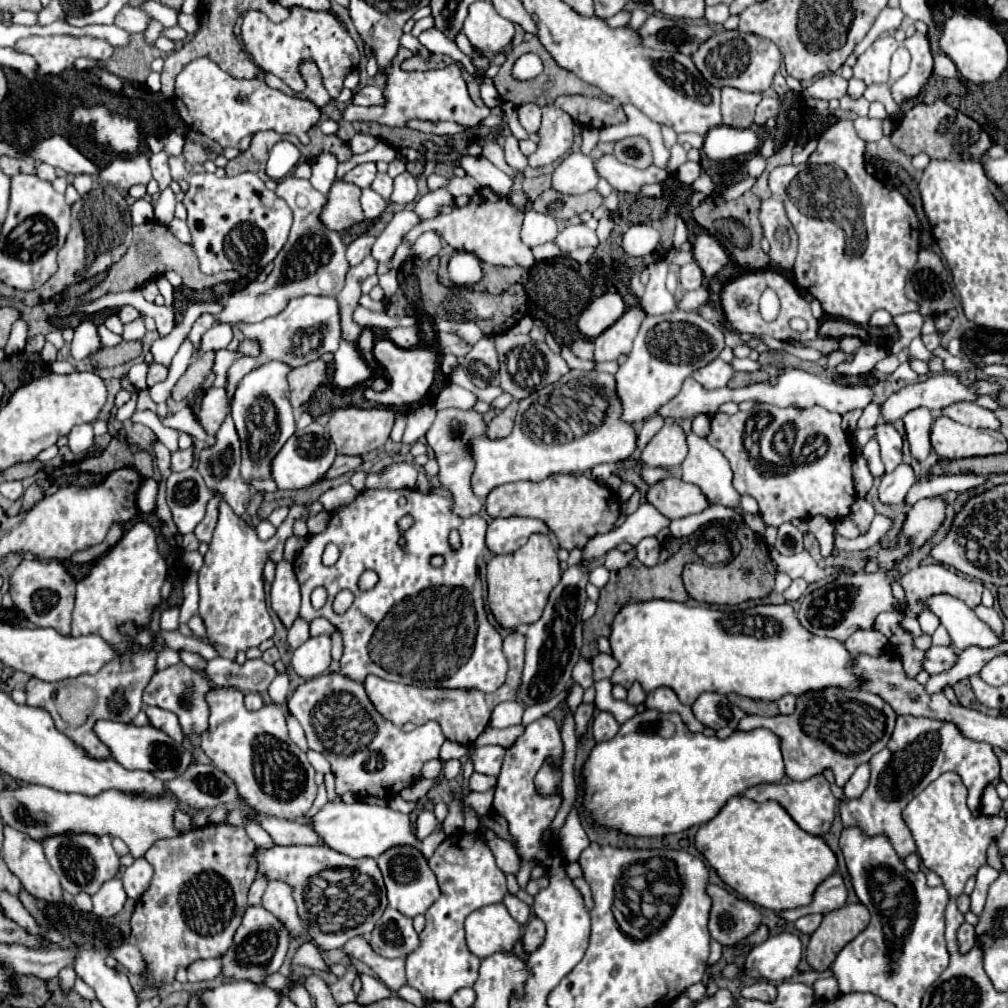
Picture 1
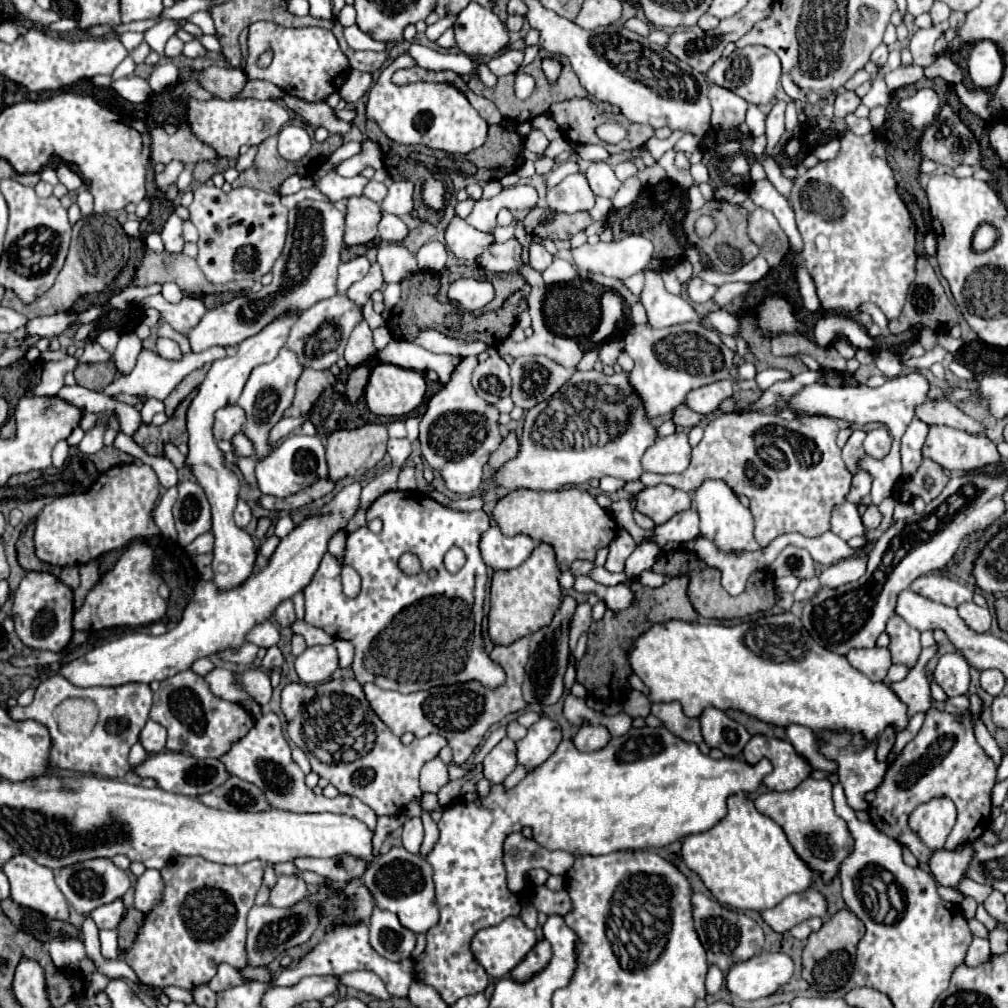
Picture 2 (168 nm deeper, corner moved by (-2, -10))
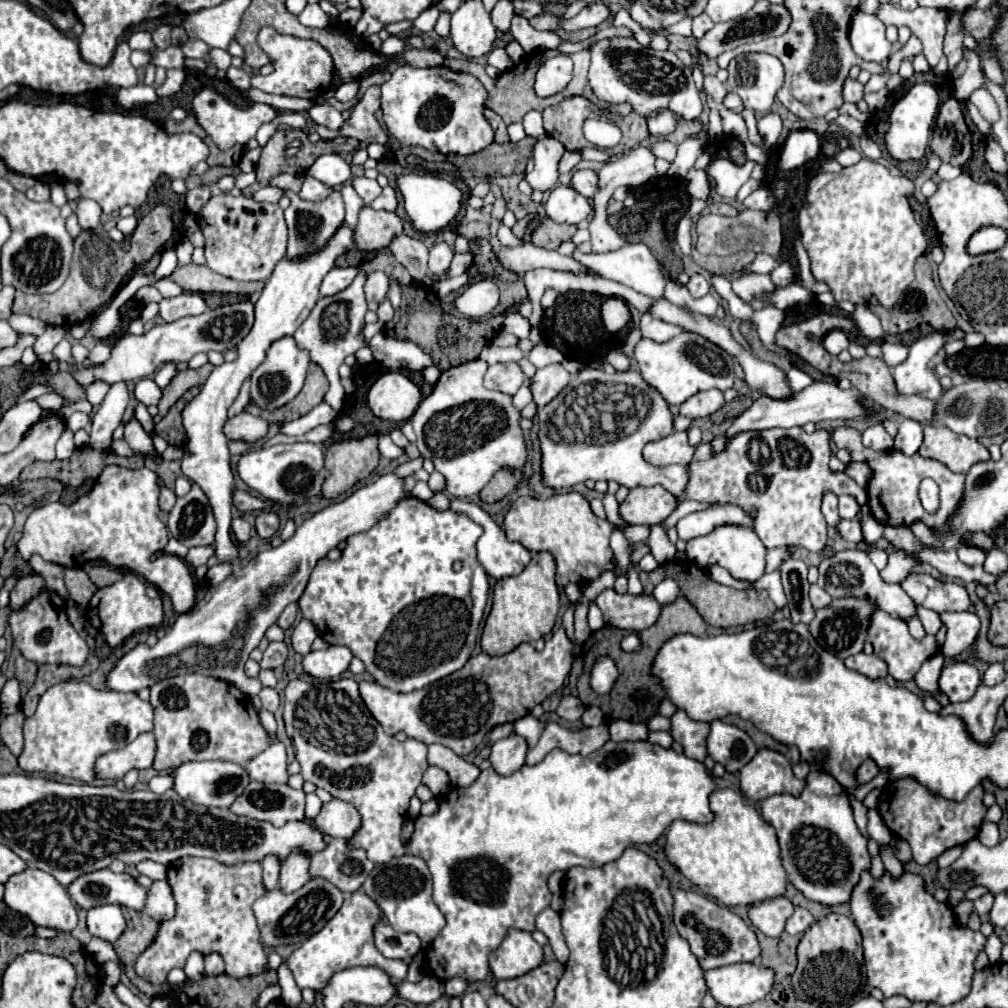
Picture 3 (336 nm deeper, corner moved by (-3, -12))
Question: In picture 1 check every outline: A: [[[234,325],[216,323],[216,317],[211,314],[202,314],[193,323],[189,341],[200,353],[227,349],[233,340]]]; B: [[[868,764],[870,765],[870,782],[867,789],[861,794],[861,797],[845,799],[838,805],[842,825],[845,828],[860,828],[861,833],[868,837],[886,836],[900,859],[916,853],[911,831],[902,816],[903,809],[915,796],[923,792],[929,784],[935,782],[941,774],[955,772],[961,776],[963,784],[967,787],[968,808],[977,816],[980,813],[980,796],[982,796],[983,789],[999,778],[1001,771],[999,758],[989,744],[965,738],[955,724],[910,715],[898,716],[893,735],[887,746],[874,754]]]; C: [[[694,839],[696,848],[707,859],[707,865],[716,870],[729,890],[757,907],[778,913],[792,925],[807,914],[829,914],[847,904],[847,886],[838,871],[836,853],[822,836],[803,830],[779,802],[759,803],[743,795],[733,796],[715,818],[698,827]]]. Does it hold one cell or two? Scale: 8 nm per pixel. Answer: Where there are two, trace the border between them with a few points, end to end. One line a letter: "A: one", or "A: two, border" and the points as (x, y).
A: two, border (216, 323), (202, 336), (199, 350)
B: one
C: two, border (837, 871), (816, 889), (809, 903), (778, 913)

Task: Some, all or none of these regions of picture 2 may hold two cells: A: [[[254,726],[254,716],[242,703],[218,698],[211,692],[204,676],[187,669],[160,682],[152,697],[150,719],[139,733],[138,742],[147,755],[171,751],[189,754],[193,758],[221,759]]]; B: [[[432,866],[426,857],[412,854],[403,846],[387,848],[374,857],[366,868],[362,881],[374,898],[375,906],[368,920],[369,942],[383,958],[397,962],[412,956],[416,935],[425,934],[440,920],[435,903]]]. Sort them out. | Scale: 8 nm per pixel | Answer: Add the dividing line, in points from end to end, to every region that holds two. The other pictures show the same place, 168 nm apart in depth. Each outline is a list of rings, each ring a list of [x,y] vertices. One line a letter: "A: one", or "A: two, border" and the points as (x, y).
A: two, border (149, 719), (156, 721), (164, 729), (166, 733), (164, 747), (166, 750)
B: two, border (375, 905), (391, 912), (415, 935)

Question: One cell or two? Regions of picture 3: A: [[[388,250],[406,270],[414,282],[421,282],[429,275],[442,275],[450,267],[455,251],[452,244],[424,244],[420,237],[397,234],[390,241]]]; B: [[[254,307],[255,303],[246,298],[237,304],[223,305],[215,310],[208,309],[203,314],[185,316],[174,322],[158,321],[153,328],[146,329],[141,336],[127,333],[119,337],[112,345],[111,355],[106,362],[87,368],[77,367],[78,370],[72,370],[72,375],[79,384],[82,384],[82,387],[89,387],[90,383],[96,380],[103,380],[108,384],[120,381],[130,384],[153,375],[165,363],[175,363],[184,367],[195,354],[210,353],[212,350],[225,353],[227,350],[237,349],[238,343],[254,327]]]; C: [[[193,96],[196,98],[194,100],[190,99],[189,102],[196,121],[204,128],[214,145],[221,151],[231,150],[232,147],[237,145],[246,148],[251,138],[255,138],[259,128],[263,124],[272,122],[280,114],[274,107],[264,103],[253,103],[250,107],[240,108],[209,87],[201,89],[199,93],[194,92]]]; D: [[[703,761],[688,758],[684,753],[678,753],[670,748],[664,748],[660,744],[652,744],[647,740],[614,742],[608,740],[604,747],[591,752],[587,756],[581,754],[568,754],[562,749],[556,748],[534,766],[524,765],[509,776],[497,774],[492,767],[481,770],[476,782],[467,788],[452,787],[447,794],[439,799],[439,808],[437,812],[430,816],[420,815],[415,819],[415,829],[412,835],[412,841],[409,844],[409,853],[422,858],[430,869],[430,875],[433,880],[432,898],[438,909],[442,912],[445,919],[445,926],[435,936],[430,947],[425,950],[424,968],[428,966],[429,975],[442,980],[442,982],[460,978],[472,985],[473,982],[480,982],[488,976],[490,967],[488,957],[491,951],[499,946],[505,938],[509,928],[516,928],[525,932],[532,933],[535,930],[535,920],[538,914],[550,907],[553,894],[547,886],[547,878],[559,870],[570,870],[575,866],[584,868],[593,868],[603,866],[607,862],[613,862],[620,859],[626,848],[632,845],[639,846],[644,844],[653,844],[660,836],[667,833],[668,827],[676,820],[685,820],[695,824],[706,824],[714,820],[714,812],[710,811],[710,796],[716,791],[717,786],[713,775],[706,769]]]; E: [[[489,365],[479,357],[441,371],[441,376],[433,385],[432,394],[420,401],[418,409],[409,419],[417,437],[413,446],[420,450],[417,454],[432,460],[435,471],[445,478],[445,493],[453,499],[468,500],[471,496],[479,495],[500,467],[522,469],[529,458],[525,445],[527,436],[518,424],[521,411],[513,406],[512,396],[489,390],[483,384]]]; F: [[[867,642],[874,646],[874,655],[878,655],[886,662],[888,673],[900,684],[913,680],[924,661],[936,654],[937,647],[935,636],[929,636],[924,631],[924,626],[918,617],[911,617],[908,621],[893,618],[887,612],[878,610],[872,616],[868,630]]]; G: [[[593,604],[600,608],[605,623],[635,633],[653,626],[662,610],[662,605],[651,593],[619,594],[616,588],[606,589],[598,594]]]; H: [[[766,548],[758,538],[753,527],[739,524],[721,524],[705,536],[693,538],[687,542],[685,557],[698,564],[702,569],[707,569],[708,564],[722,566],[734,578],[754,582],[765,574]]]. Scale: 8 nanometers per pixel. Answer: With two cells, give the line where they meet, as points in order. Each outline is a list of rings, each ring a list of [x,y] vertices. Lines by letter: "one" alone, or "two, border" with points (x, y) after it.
A: two, border (429, 246), (427, 264), (429, 274)
B: one
C: one
D: one
E: one
F: two, border (907, 621), (906, 626), (916, 639), (920, 640), (927, 635)
G: one
H: one

